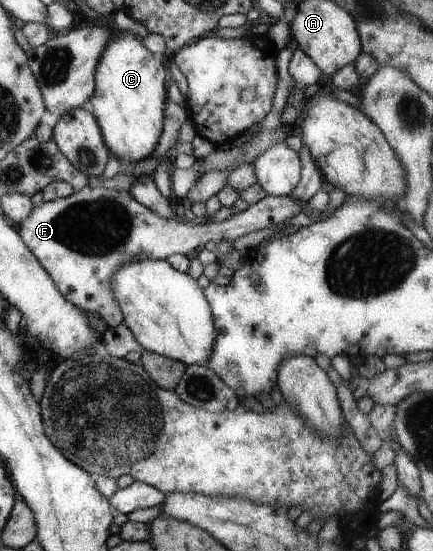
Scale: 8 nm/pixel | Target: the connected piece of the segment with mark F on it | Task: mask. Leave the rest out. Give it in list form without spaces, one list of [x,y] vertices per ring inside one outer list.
[[[87,184],[78,192],[74,191],[69,197],[43,202],[40,206],[34,207],[30,216],[22,221],[17,230],[23,243],[31,250],[31,253],[34,253],[43,269],[51,276],[59,293],[75,307],[90,315],[99,315],[109,327],[113,327],[124,321],[123,312],[112,290],[115,272],[121,266],[143,260],[166,260],[174,253],[187,255],[189,251],[203,249],[208,241],[219,243],[221,239],[225,239],[233,242],[237,237],[251,231],[285,223],[300,214],[303,207],[304,201],[291,194],[265,196],[261,201],[248,206],[242,213],[233,214],[222,222],[205,219],[198,225],[189,225],[189,222],[184,219],[165,218],[155,213],[155,210],[135,201],[127,190],[112,190]]]

